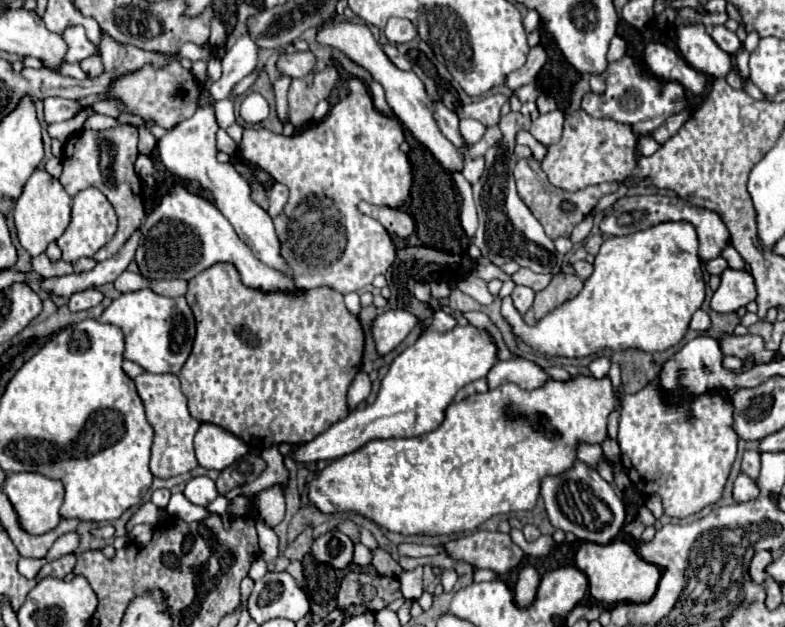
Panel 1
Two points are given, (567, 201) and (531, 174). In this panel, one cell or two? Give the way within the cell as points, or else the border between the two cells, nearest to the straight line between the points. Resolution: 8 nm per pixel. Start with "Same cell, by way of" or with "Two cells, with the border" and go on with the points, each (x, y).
Same cell, by way of (547, 188)

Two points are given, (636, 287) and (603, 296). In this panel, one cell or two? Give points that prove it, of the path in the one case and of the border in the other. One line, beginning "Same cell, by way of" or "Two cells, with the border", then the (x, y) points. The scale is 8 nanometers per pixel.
Same cell, by way of (618, 294)

